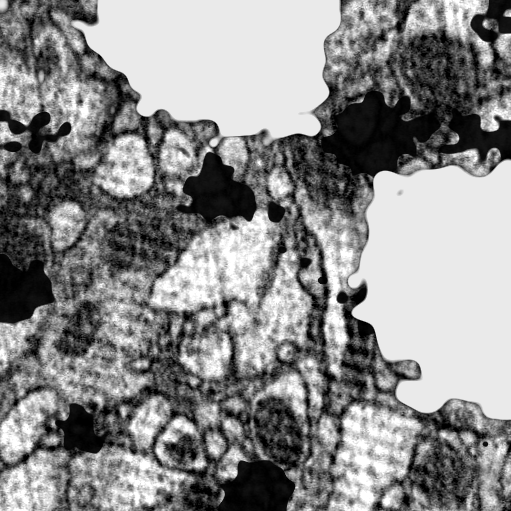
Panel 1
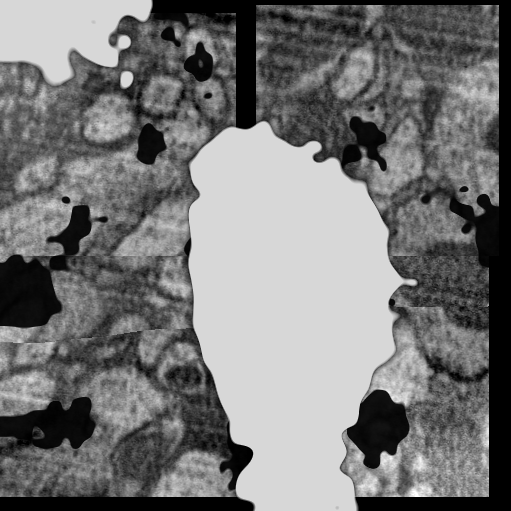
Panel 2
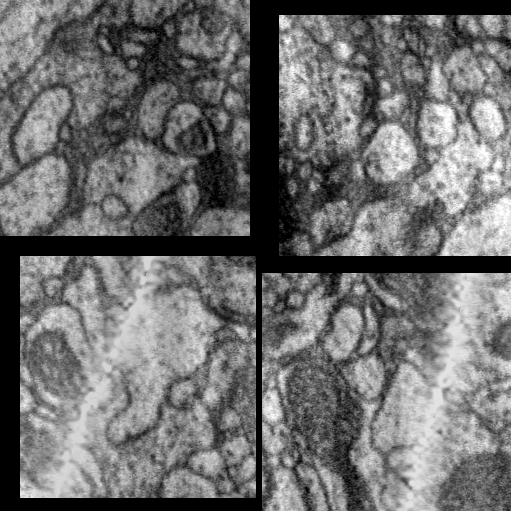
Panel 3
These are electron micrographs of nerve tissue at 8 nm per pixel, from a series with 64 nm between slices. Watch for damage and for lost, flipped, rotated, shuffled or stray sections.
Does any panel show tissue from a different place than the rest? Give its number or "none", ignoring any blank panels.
none

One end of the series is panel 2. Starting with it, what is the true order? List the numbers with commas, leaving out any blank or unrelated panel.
2, 3, 1

